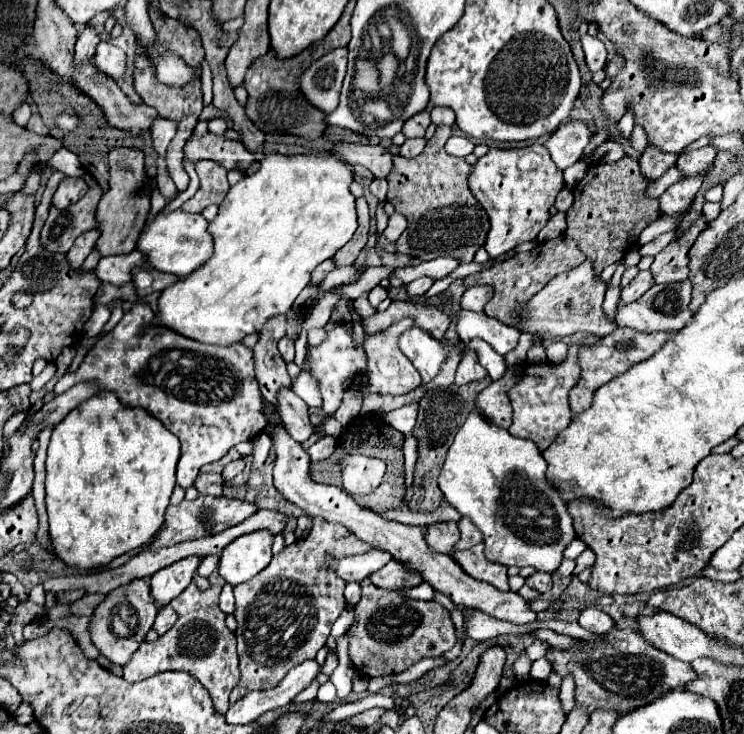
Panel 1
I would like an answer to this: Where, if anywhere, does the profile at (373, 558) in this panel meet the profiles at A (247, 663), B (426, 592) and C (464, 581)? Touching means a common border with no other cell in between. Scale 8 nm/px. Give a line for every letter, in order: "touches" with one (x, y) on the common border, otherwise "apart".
A: touches (341, 559)
B: apart
C: touches (385, 550)

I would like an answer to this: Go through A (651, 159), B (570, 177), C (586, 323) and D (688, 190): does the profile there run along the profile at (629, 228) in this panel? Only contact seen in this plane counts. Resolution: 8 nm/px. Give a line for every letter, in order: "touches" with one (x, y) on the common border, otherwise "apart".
A: touches (641, 171)
B: touches (581, 178)
C: touches (594, 264)
D: touches (660, 207)

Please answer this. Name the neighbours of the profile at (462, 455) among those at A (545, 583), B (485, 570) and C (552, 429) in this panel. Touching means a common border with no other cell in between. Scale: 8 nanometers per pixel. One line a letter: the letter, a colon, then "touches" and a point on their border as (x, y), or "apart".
A: touches (544, 571)
B: touches (490, 559)
C: touches (525, 438)

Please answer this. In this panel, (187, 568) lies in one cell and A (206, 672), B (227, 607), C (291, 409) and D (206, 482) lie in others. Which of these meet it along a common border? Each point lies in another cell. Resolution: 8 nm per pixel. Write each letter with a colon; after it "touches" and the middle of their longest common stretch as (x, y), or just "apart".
A: touches (181, 592)
B: apart
C: apart
D: apart

